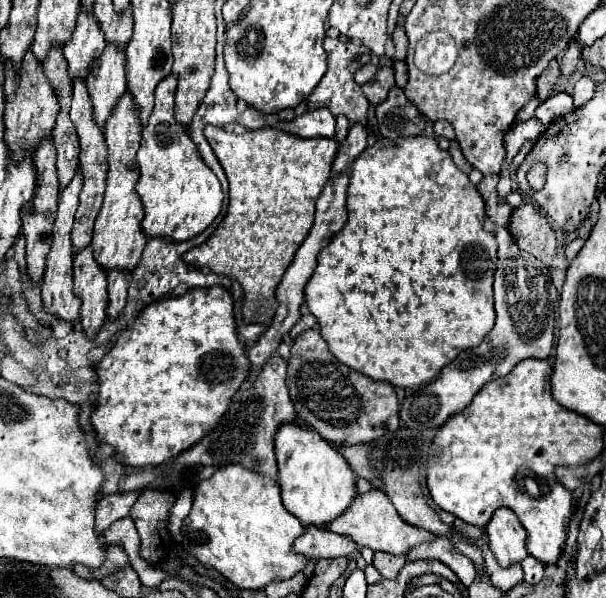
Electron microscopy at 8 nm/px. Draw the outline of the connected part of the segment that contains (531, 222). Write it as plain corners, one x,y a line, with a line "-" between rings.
523,204
519,210
513,210
509,230
521,250
539,258
545,266
551,266
557,238
545,216
541,216
531,204

